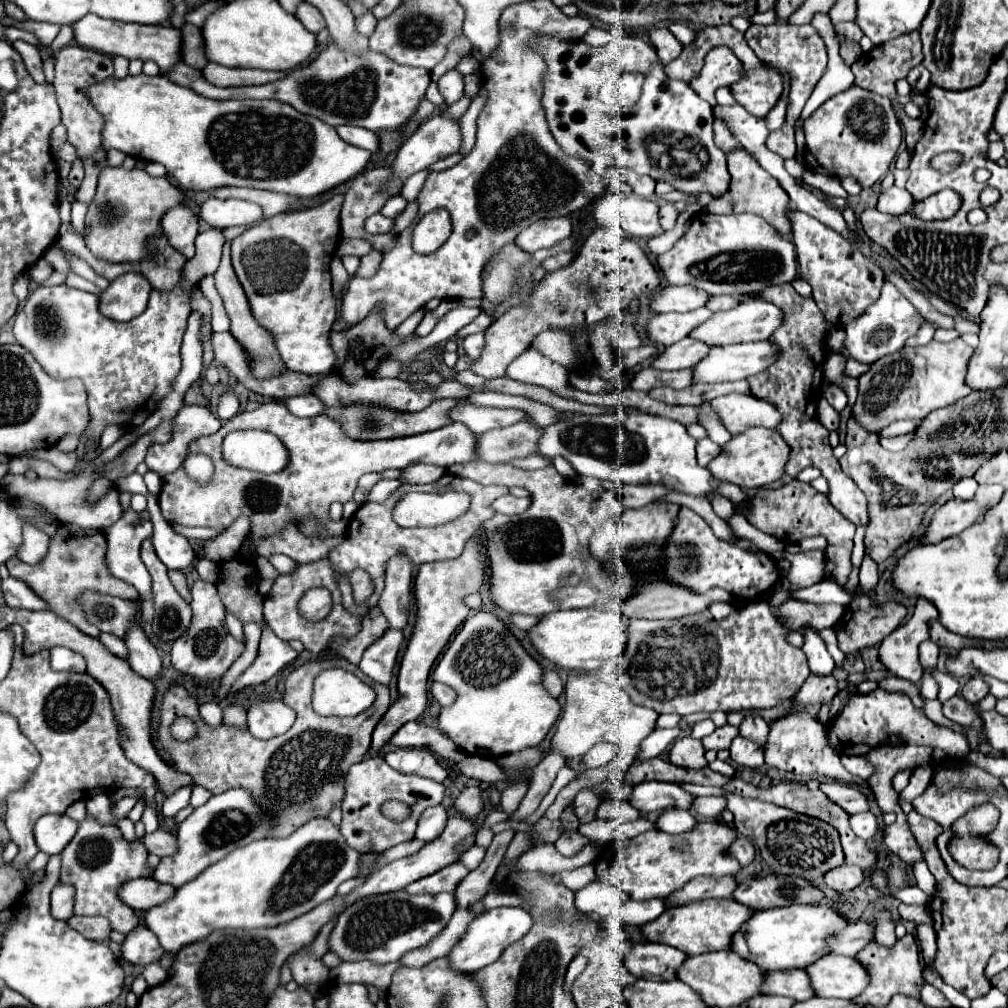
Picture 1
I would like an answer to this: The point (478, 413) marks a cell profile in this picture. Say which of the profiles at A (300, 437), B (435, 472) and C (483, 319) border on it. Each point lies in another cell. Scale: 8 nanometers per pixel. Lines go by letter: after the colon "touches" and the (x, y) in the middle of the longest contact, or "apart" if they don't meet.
A: touches (466, 426)
B: apart
C: apart

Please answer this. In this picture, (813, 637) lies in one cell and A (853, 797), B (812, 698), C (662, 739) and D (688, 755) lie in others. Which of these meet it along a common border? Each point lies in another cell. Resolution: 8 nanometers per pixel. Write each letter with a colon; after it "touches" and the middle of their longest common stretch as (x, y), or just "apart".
A: apart
B: touches (820, 675)
C: apart
D: apart

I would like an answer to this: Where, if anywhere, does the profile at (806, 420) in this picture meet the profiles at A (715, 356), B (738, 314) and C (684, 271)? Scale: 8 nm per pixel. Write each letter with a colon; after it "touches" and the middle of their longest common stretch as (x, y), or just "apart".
A: touches (771, 364)
B: touches (772, 304)
C: touches (764, 288)

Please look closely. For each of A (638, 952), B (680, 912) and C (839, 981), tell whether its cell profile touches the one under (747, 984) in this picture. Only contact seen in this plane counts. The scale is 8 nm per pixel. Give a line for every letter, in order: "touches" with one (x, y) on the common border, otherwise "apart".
A: touches (679, 967)
B: touches (708, 951)
C: apart

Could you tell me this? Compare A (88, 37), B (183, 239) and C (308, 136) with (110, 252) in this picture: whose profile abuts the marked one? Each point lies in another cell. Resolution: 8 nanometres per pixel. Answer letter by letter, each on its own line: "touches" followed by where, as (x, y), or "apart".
A: apart
B: touches (164, 213)
C: touches (174, 183)

